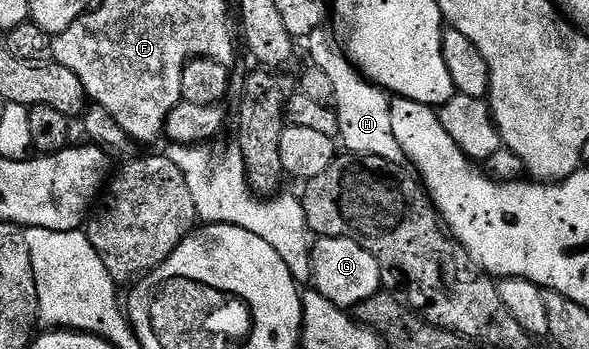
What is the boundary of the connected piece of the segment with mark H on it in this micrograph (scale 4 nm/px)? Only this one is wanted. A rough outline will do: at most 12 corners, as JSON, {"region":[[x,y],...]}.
{"region":[[321,28],[311,65],[334,87],[339,141],[349,155],[396,162],[389,95]]}

